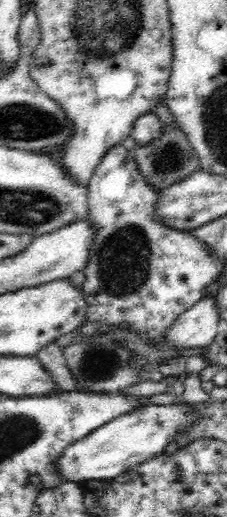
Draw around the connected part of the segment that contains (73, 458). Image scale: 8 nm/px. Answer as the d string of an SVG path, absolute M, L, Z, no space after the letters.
M178 398L170 405L148 405L138 410L129 412L117 419L112 419L112 422L106 423L98 429L92 431L82 439L76 440L73 444L64 448L59 460L56 463L56 470L59 470L61 477L66 481L102 480L114 479L128 468L137 466L138 464L153 458L158 452L161 452L172 441L176 441L176 437L180 434L191 430L196 424L200 423L202 414L196 408L198 404L185 403L181 398Z

